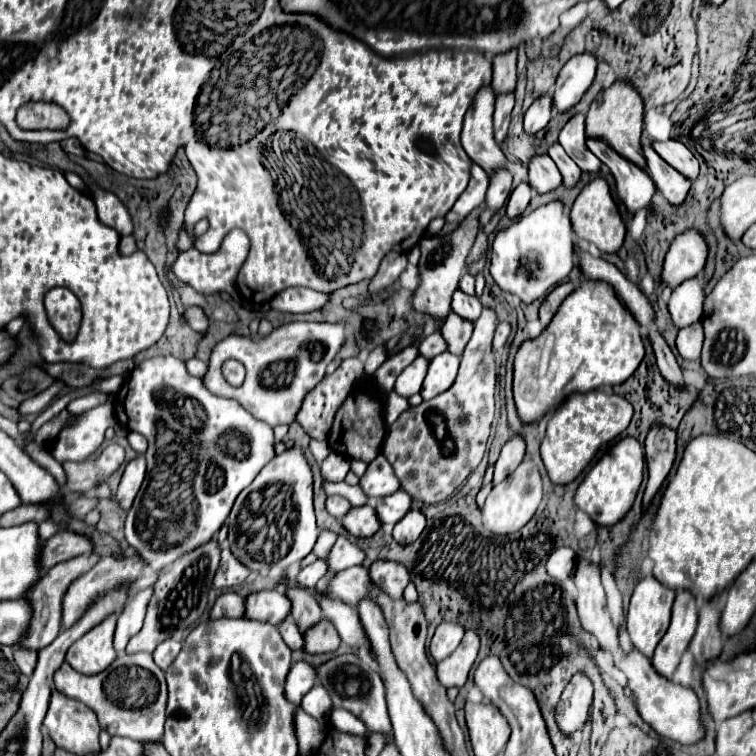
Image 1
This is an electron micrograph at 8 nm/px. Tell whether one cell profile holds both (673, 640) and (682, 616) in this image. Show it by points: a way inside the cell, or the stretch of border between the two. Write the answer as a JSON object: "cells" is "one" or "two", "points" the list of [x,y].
{"cells":"one","points":[[676,628]]}

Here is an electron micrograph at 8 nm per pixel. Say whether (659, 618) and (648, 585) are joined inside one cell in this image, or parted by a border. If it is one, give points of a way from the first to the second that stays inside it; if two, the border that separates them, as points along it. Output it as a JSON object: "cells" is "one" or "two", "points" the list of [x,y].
{"cells":"one","points":[[648,611]]}

